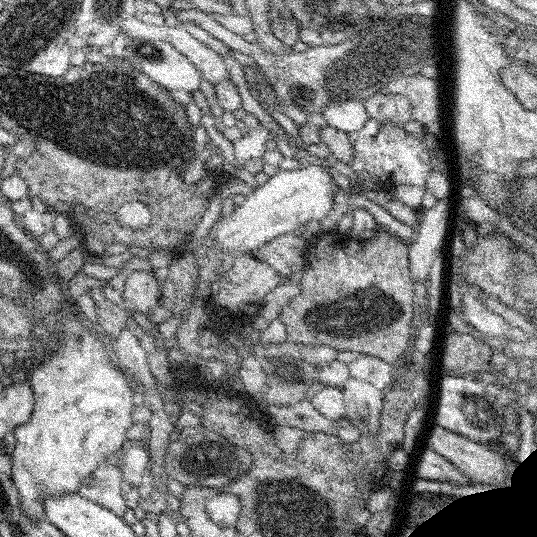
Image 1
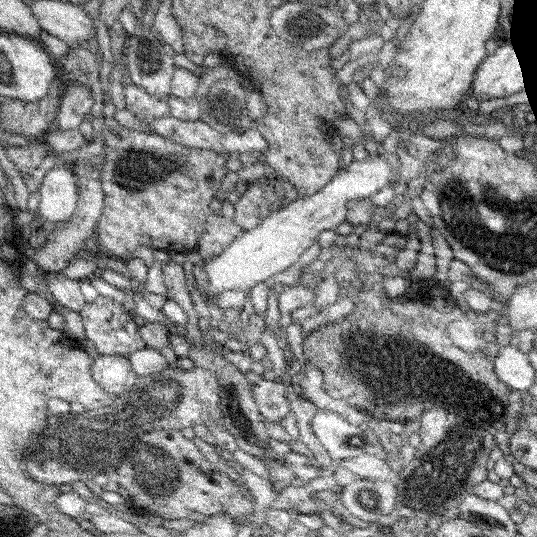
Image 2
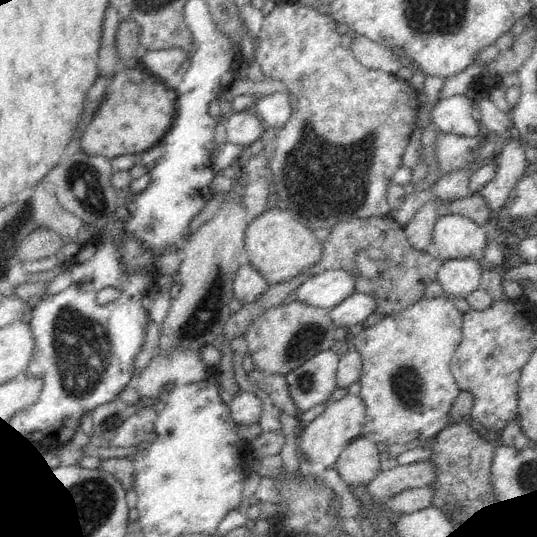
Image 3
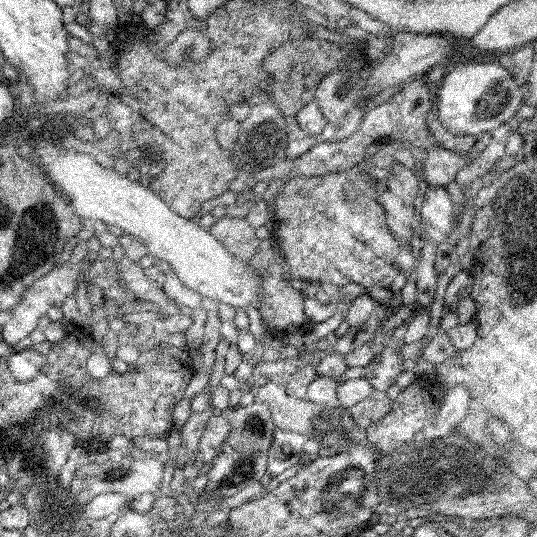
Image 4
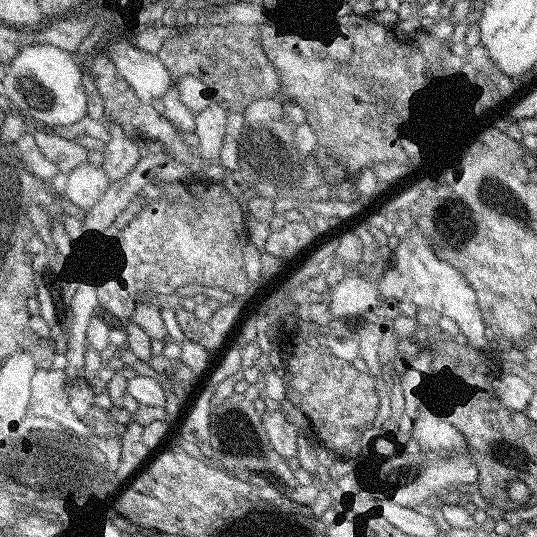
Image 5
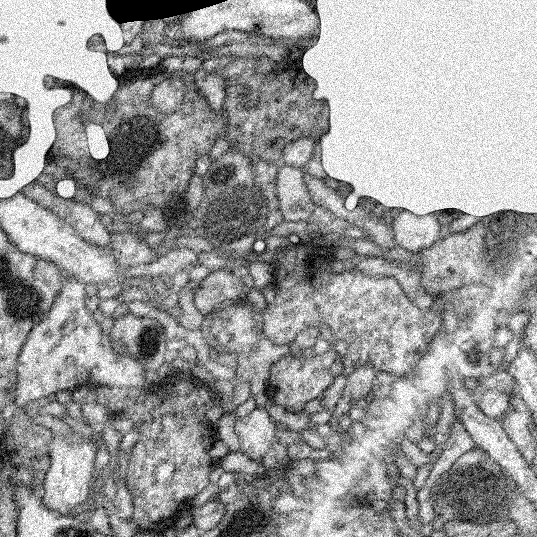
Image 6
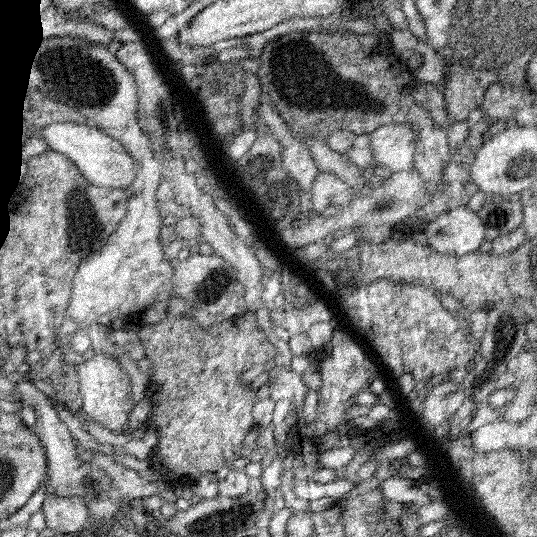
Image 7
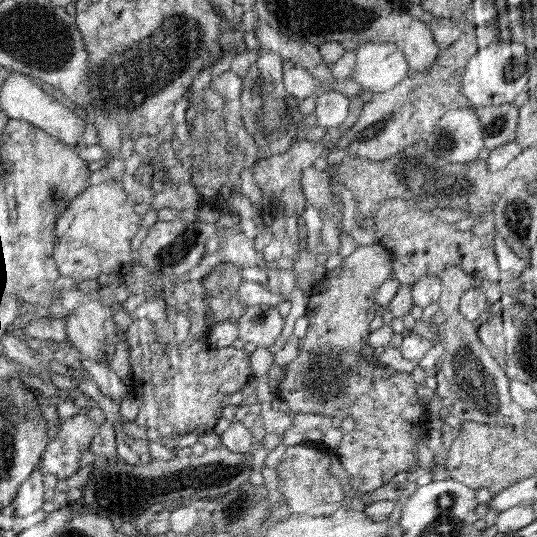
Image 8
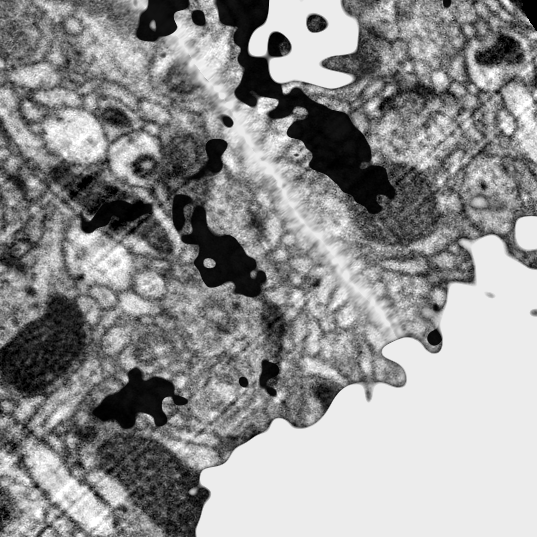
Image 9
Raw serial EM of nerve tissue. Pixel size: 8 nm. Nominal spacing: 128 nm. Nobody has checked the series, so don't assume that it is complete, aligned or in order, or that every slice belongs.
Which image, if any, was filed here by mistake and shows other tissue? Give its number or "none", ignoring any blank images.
3

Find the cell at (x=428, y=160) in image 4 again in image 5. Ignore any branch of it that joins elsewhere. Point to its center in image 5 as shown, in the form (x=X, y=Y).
(x=67, y=154)

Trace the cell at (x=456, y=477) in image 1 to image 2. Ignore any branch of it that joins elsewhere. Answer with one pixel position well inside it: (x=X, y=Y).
(x=68, y=23)

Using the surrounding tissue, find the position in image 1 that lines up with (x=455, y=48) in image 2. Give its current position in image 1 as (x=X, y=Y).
(x=47, y=444)

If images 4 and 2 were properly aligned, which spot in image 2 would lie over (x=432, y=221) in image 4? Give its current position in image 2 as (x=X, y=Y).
(x=61, y=191)

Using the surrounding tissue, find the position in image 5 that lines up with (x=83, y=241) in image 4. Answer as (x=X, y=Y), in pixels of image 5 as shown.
(x=406, y=231)

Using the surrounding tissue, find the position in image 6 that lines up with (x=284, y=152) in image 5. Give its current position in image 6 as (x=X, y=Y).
(x=224, y=205)

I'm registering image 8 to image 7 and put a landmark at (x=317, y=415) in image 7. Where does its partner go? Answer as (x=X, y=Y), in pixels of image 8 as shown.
(x=310, y=356)

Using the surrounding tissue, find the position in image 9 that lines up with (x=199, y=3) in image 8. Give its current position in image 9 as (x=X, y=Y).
(x=78, y=440)

